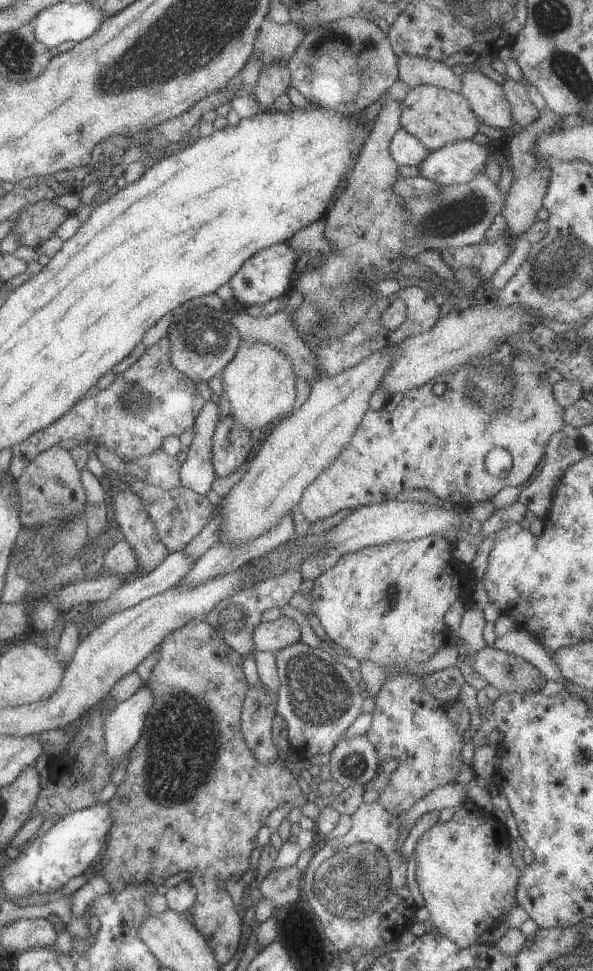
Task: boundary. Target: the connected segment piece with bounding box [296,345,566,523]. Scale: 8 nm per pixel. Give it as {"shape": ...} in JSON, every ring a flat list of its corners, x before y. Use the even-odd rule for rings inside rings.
{"shape":[[503,345,482,359,470,359,469,363,456,371,443,373,421,386,406,390,392,411,367,409,348,445,302,492,296,509,311,523,323,520,339,510,353,510,391,501,405,488,429,490,441,501,465,507,475,501,491,500,503,487,523,486,539,464,551,434,566,425,563,420,564,408,555,401,551,384,544,379,547,370,548,367,542,361,515,357,511,354,511,348],[436,382,446,386,441,396,431,391,431,386],[495,447,505,449,512,458,511,468,502,479,491,476,484,465,486,454]]}

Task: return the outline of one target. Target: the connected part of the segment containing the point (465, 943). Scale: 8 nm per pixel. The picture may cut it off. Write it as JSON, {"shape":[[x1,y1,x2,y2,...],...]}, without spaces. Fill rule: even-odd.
{"shape":[[475,804,457,807,451,820,443,824,436,822,427,831,423,831,413,853,416,882,427,909,422,916,427,925,434,926,437,934,452,940,460,949,478,944,479,936,504,920,510,908,517,905,515,887,520,872,513,865,503,823,492,812]]}

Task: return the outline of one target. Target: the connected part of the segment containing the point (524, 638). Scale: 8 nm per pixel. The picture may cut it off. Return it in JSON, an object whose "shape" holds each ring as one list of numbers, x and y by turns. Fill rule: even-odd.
{"shape":[[512,628,500,638,496,638,490,646,495,650,505,651,520,656,532,664,546,680,553,680,565,686,566,678,561,674,554,660,544,651,544,648,525,631]]}

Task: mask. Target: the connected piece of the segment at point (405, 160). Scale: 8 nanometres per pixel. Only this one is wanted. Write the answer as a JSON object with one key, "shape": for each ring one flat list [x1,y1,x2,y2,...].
{"shape":[[399,127,390,140,388,151,398,165,416,166,427,158,429,151,423,143]]}

